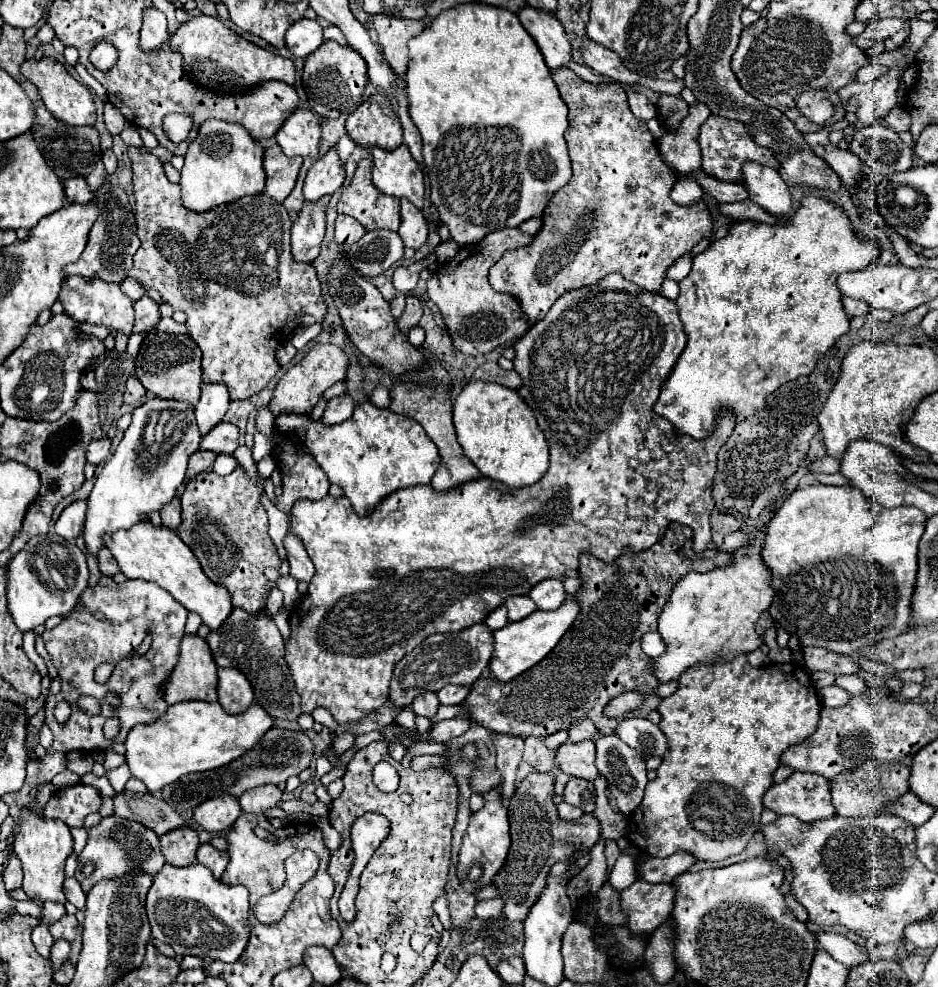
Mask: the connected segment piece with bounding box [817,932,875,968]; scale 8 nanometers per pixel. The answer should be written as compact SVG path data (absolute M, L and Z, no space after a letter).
M833 932L819 934L817 942L819 942L819 948L823 948L827 954L831 954L837 962L843 962L847 968L861 966L861 964L873 960L873 954L875 954L873 950L859 946L859 944L847 940L845 936L833 934Z

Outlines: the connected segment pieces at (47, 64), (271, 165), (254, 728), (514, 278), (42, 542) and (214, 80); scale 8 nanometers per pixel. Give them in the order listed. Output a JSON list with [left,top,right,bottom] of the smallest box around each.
[[21,58,95,126],[263,144,303,202],[125,702,273,794],[489,68,713,324],[7,534,89,632],[169,16,295,94]]

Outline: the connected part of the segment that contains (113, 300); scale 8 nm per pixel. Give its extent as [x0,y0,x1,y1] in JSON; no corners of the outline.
[59,276,133,334]

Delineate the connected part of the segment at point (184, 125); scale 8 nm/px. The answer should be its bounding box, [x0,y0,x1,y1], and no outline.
[163,114,193,142]

